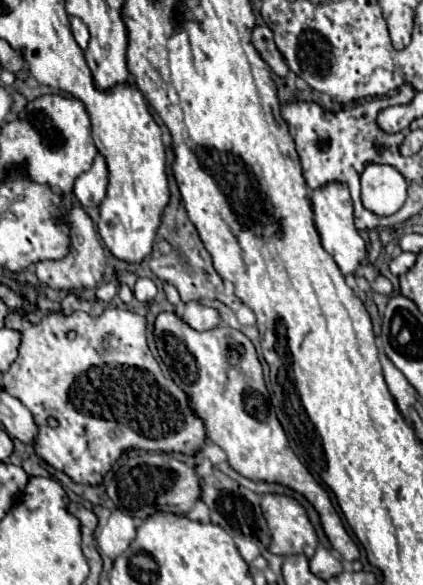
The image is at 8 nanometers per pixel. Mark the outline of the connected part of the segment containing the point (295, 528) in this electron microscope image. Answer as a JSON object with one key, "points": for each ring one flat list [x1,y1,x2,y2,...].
{"points":[[268,493,262,497,262,511,272,533,272,553,304,553,308,559,314,555,318,537,300,501,290,495]]}

